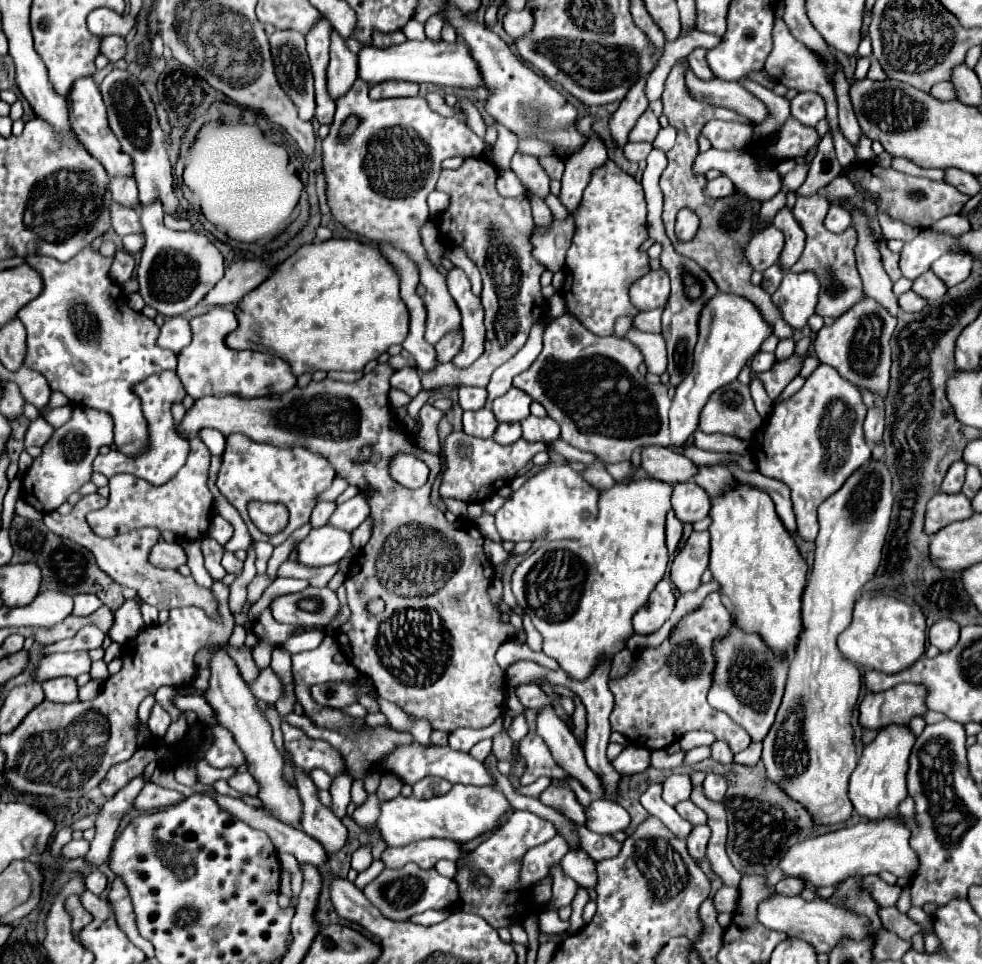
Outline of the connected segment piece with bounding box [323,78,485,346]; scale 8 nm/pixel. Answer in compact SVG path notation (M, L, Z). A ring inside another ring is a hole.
M357 78L355 82L353 82L353 86L343 94L343 96L339 96L337 100L335 100L335 104L337 104L337 112L335 112L335 120L333 120L333 124L331 124L331 132L329 132L329 136L323 140L323 172L325 172L325 178L327 178L327 200L329 200L329 206L331 206L331 212L333 212L333 216L335 216L335 220L337 222L341 222L347 230L351 230L351 232L355 232L355 234L359 234L359 236L365 236L367 240L373 240L373 242L377 242L377 244L381 244L381 242L385 242L385 244L391 244L391 246L395 246L395 248L399 248L401 252L405 252L415 264L417 264L417 268L419 268L419 274L421 274L421 284L427 288L427 294L423 296L423 300L425 300L425 308L427 308L427 332L425 332L425 340L429 342L429 344L437 344L451 328L459 328L459 324L461 324L461 314L459 314L459 308L457 308L457 304L455 304L455 300L449 296L449 290L447 290L447 284L445 284L445 276L435 268L435 264L429 260L429 256L427 256L427 252L425 252L425 248L423 248L423 244L421 244L421 236L419 236L419 228L429 220L429 208L427 208L427 196L429 196L429 192L433 192L435 190L435 184L437 184L437 178L439 178L439 172L441 172L441 162L445 160L445 158L451 158L451 156L479 156L479 154L483 154L483 148L485 148L485 144L483 144L483 140L481 138L477 138L477 134L463 122L463 120L459 120L459 118L443 118L443 116L439 116L437 112L433 112L431 108L429 108L429 104L427 104L427 100L425 98L421 98L421 96L413 96L413 98L383 98L383 100L371 100L369 98L369 84L365 82L365 80L361 80L361 78ZM349 116L355 116L355 118L359 118L359 126L355 128L355 132L349 136L349 138L339 138L339 130L341 130L341 124L349 118Z

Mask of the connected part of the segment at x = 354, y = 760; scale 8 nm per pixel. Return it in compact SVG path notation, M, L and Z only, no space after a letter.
M295 712L288 716L281 716L281 720L291 722L293 726L305 730L305 734L307 734L309 738L319 738L319 740L329 742L329 744L343 756L345 764L349 766L349 772L353 772L353 778L357 778L357 780L363 780L363 778L365 778L365 772L367 772L377 760L381 760L381 758L385 758L389 752L393 752L395 746L407 744L407 742L413 740L407 732L395 732L395 730L389 728L389 726L377 726L377 728L373 728L373 730L367 730L359 740L353 742L353 740L349 740L349 738L341 738L341 734L335 734L335 732L329 732L329 730L323 730L323 728L315 728L315 724L311 724L311 722L307 720L307 716L297 716Z

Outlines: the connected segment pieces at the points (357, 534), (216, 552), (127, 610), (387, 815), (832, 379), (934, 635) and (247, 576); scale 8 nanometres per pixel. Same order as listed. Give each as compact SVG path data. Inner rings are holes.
M365 520L357 530L353 530L351 536L353 536L353 546L355 548L363 548L367 544L369 536L371 536L371 524L369 524L369 520Z
M205 536L201 540L201 550L205 556L205 568L211 574L213 580L223 580L225 576L225 568L221 565L221 560L224 554L224 548L209 536Z
M127 600L115 614L109 636L120 645L131 641L143 628L143 618L139 612L139 604L135 600Z
M455 784L447 794L429 800L397 796L393 800L383 802L381 816L375 828L379 830L387 846L407 846L411 842L419 842L427 838L445 838L463 844L477 836L491 834L493 830L497 830L499 820L505 814L509 814L509 810L511 810L509 800L495 786Z
M819 364L795 396L773 408L769 422L765 420L751 440L751 452L759 464L759 472L769 478L779 476L791 488L799 526L797 534L803 540L813 542L817 538L819 504L837 492L871 458L871 448L863 438L865 414L867 406L861 392L849 380L841 378L833 366Z
M941 618L929 628L929 642L937 646L941 652L953 648L957 640L959 640L959 624L949 618Z
M254 546L248 550L246 560L244 561L243 572L239 578L230 586L229 607L231 612L240 613L247 600L247 586L256 575L255 569L256 553Z

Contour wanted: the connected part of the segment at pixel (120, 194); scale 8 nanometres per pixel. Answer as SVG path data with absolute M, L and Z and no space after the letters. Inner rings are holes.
M111 178L111 194L113 194L113 200L121 206L127 206L127 208L135 208L139 204L139 198L137 198L137 184L133 178Z

